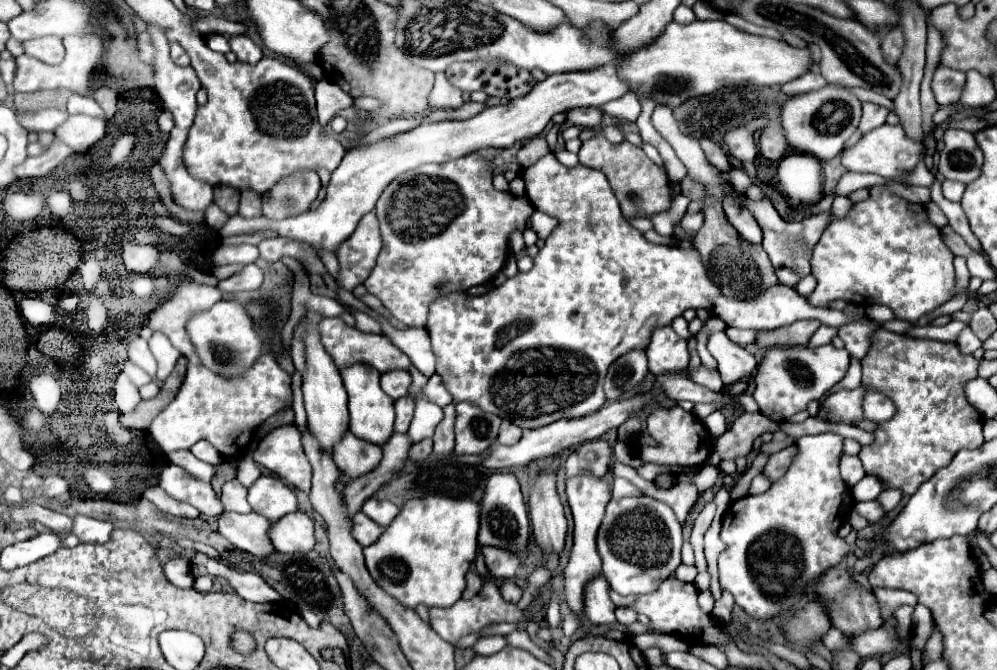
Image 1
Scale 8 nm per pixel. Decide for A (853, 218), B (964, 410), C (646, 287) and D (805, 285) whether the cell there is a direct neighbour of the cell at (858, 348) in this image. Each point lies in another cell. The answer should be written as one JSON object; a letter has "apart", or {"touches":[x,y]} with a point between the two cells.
{"A":{"touches":[857,305]},"B":{"touches":[869,342]},"C":{"touches":[848,316]},"D":"apart"}

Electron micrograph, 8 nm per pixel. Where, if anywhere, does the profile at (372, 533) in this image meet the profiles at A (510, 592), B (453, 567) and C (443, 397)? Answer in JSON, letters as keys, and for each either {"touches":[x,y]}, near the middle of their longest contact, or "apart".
{"A":"apart","B":{"touches":[376,539]},"C":"apart"}

